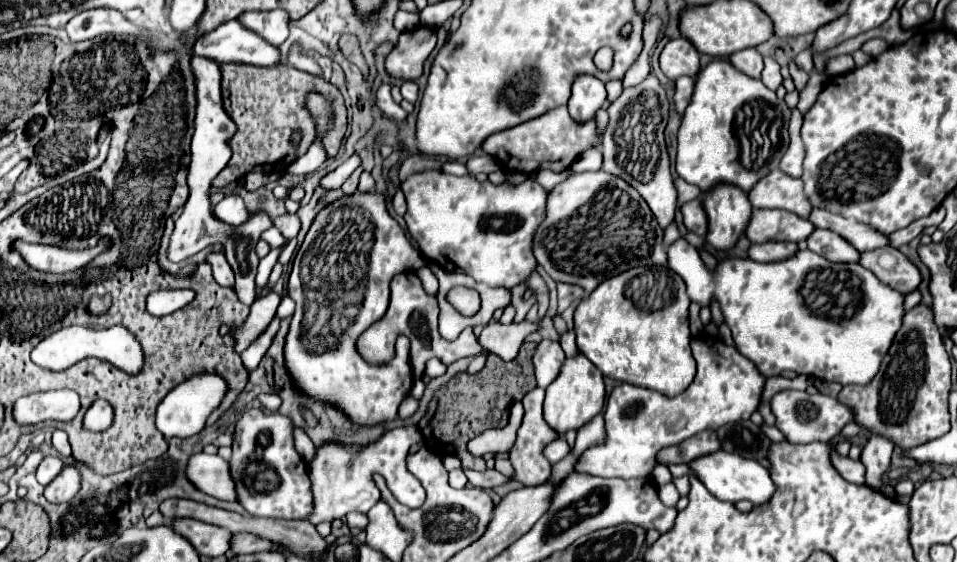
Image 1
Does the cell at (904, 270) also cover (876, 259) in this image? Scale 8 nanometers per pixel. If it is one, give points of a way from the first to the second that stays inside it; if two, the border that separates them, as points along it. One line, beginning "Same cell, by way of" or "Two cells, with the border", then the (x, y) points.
Same cell, by way of (885, 274)

